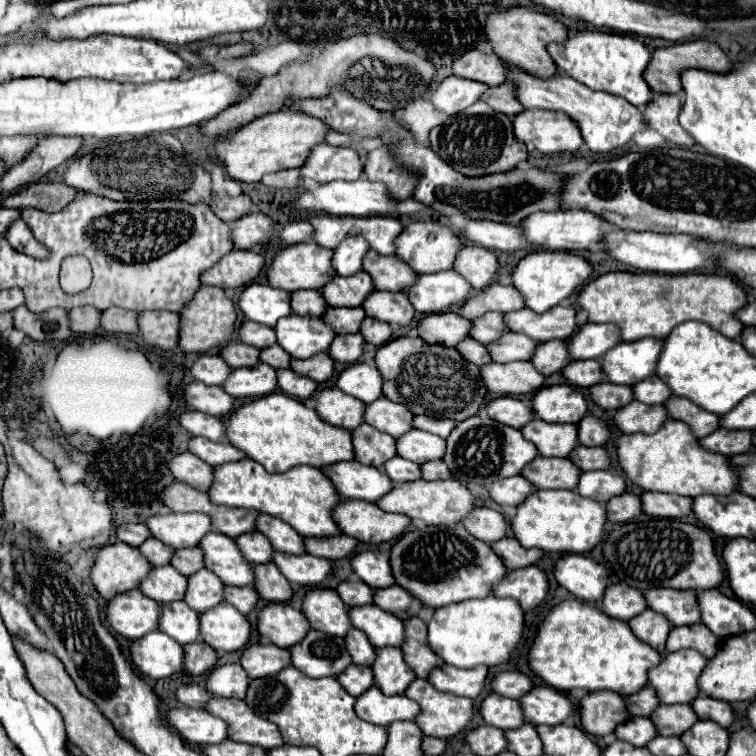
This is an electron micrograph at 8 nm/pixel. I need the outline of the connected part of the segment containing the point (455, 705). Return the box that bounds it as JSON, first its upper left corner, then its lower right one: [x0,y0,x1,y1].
[404,679,472,739]

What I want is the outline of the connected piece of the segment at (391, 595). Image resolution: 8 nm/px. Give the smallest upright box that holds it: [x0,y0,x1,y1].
[374,585,422,619]

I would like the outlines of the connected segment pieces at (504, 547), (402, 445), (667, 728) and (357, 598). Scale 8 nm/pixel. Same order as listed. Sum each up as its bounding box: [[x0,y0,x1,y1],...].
[[490,537,542,569],[396,429,446,463],[652,705,698,735],[336,581,372,607]]

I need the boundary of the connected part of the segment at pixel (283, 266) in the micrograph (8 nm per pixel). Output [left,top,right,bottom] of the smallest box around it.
[266,241,334,293]

